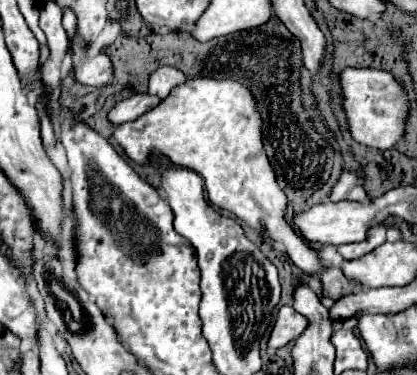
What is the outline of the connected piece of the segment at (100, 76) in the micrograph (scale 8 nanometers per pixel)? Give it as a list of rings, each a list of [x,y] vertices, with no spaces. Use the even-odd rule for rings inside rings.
[[[79,42],[73,44],[73,68],[75,78],[85,86],[107,86],[113,82],[113,64],[101,52],[95,58],[87,58],[87,48],[79,48]]]

